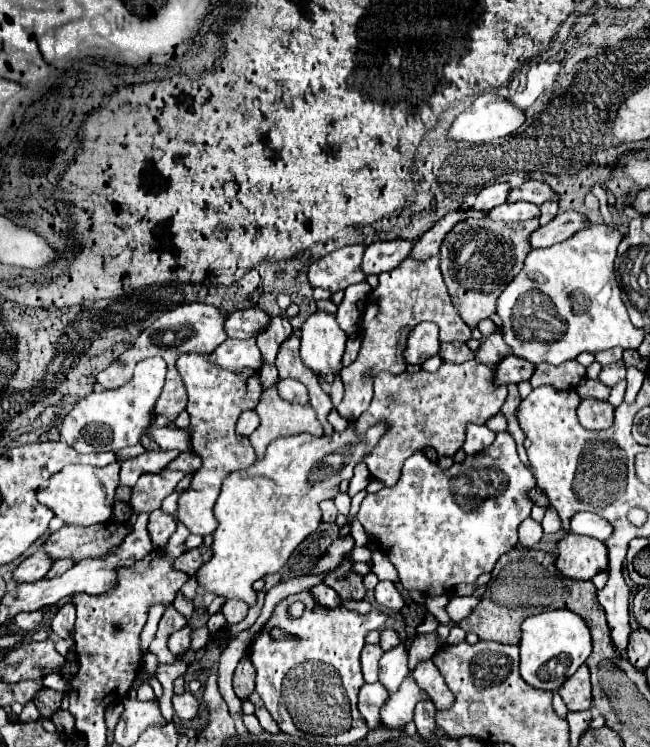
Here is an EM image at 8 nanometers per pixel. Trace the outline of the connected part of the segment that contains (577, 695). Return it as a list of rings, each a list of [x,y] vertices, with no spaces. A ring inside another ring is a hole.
[[[583,664],[561,688],[561,698],[569,710],[589,710],[591,708],[591,682],[589,668]]]

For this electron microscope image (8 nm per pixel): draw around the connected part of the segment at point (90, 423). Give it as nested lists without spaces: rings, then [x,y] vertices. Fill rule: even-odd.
[[[147,358],[141,360],[135,368],[133,378],[115,390],[101,390],[91,392],[89,396],[81,398],[73,410],[63,418],[61,424],[61,440],[65,440],[71,448],[81,454],[101,452],[101,450],[119,450],[125,446],[133,446],[139,442],[141,434],[151,434],[153,440],[161,450],[191,450],[191,436],[183,430],[169,430],[169,428],[155,428],[153,426],[153,402],[159,398],[161,388],[165,382],[165,362],[163,358]]]

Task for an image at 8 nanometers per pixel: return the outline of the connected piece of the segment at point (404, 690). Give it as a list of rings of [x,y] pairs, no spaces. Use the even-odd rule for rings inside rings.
[[[413,672],[407,674],[407,678],[401,682],[401,686],[389,694],[387,702],[381,706],[381,724],[379,728],[385,730],[405,730],[405,726],[413,720],[415,706],[419,702],[429,702],[431,696],[419,688],[419,684],[413,678]]]

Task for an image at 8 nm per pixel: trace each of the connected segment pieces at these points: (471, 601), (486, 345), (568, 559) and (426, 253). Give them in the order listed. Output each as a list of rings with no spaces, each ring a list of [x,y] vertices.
[[[479,586],[473,596],[465,596],[465,598],[451,598],[447,604],[447,614],[453,622],[461,622],[469,610],[473,610],[473,606],[479,602],[479,598],[485,594],[485,586]]]
[[[497,328],[497,332],[493,332],[487,338],[483,338],[479,350],[475,352],[475,360],[477,362],[485,362],[489,366],[495,366],[505,356],[509,356],[509,346],[505,344],[503,334],[501,334],[499,328]]]
[[[565,534],[559,542],[557,542],[557,560],[555,560],[555,568],[573,580],[591,580],[595,574],[607,570],[607,550],[605,544],[601,540],[589,538],[589,536],[577,536],[577,534]]]
[[[465,210],[465,212],[449,212],[447,216],[443,216],[419,242],[415,242],[413,250],[411,250],[411,258],[417,258],[419,262],[425,262],[433,256],[439,254],[439,248],[443,244],[443,238],[449,234],[449,230],[453,228],[453,224],[465,220],[465,218],[476,217],[476,218],[485,218],[489,211],[481,210]]]

